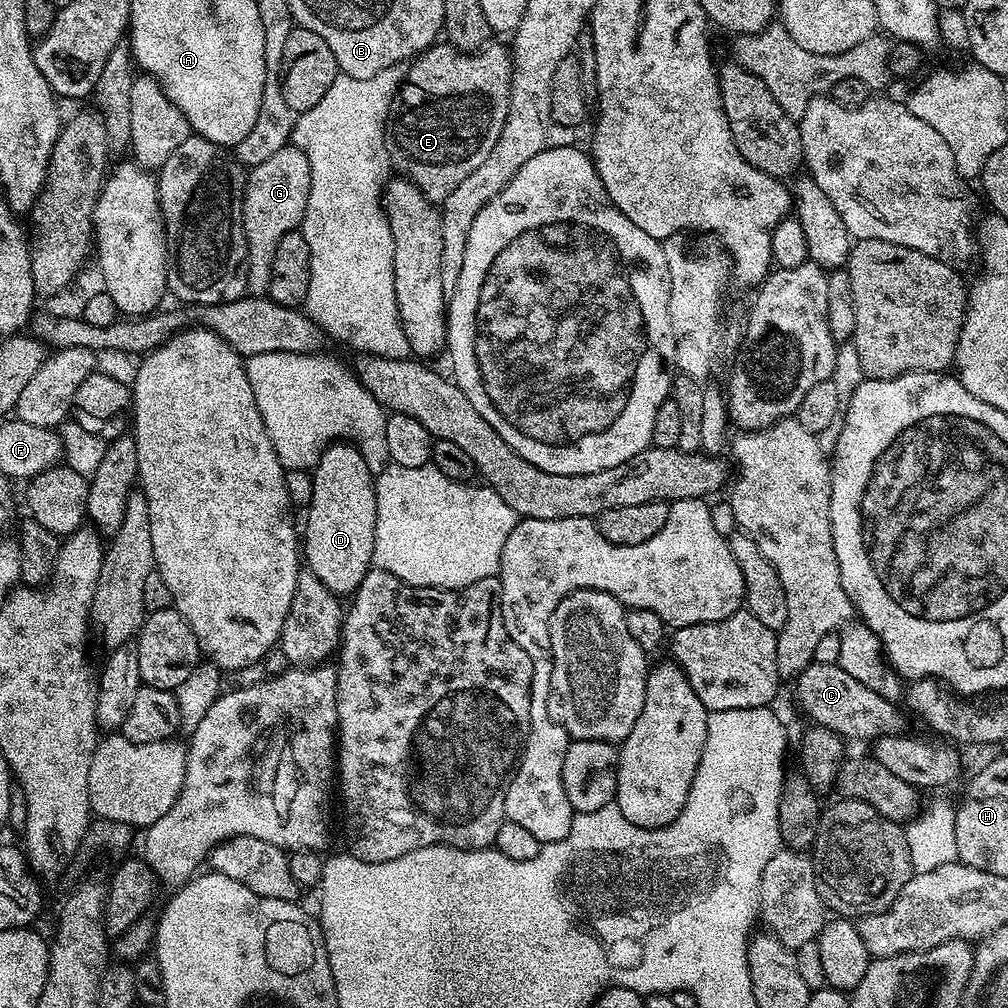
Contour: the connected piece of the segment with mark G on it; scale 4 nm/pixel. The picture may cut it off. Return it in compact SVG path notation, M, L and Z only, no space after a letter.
M289 146L278 150L266 162L255 165L248 172L248 185L244 187L244 237L248 243L246 261L246 288L251 295L267 297L274 250L282 234L297 231L304 223L306 202L310 198L310 162L300 148Z

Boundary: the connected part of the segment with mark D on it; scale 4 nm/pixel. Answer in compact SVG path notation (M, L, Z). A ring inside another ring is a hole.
M333 442L324 449L319 462L312 472L314 498L306 509L308 521L302 524L302 560L307 571L314 574L334 595L348 598L366 578L374 554L374 538L378 522L378 502L376 501L376 482L373 469L366 466L360 449L352 442Z

